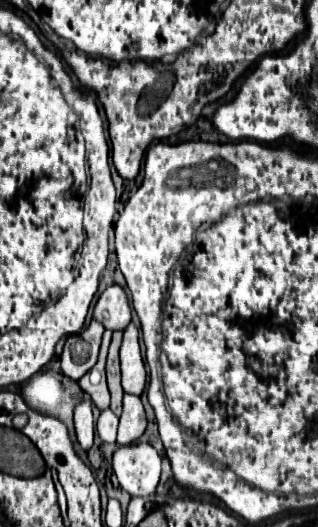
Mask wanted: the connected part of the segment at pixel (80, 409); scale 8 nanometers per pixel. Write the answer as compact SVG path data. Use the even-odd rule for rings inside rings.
M82 400L74 408L74 426L76 426L78 444L84 450L90 450L92 438L94 438L94 416L92 416L92 402L90 400Z

